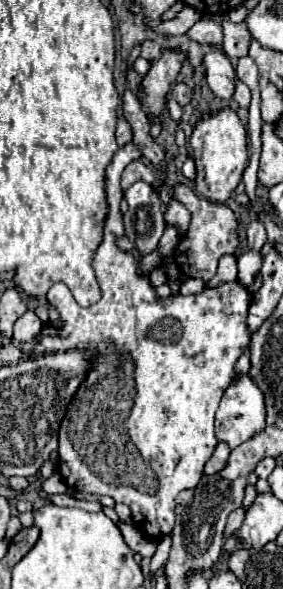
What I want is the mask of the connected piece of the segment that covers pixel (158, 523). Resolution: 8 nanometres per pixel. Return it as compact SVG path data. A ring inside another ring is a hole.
M134 142L124 144L112 158L106 170L106 194L110 212L104 226L104 240L94 256L96 278L102 288L102 298L94 306L80 308L66 288L66 284L54 284L48 290L48 302L56 306L60 318L64 320L62 328L44 324L42 334L38 336L38 346L34 354L62 352L70 348L90 348L100 350L100 356L94 360L94 370L88 374L86 382L80 386L66 418L60 426L60 446L58 460L64 482L80 492L88 494L106 494L116 502L130 506L132 522L148 538L158 540L172 532L174 528L174 498L188 488L194 488L202 474L204 464L216 450L214 436L214 412L218 410L220 398L228 384L236 376L236 360L242 354L242 346L250 344L250 330L246 324L250 308L250 292L238 282L226 282L216 288L206 288L202 294L194 296L170 296L160 298L156 288L150 284L148 274L140 272L140 260L132 252L118 248L116 240L124 236L124 214L120 212L122 188L120 176L124 168L140 158L140 150ZM126 380L134 382L134 406L126 424Z

